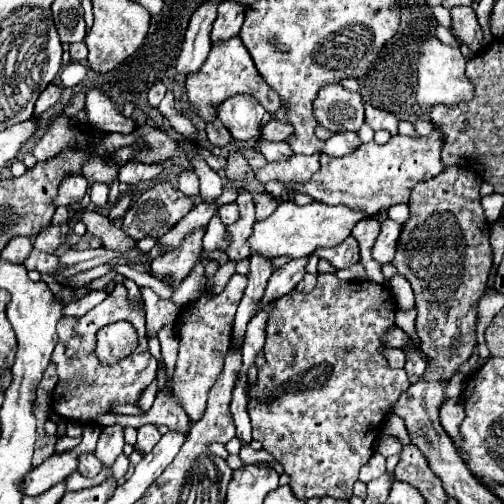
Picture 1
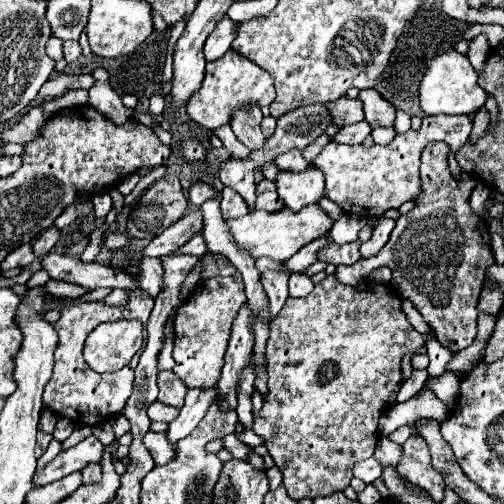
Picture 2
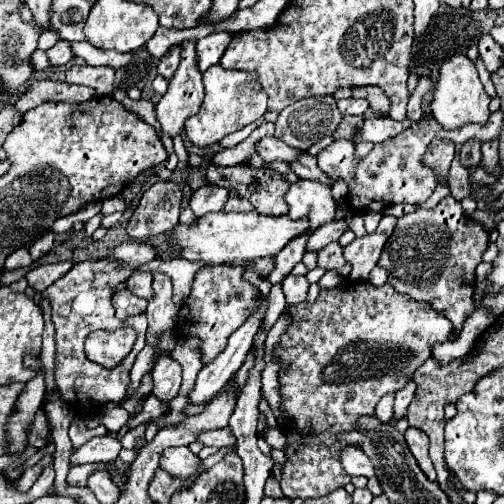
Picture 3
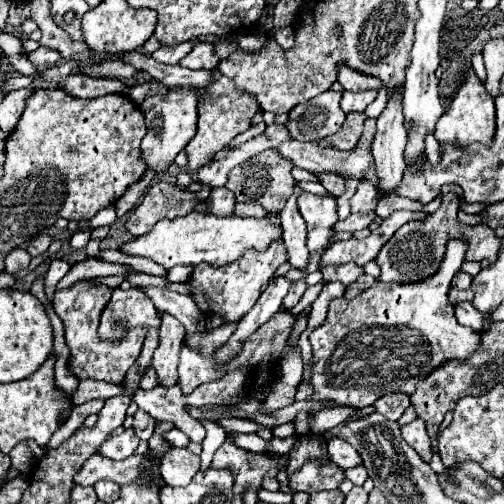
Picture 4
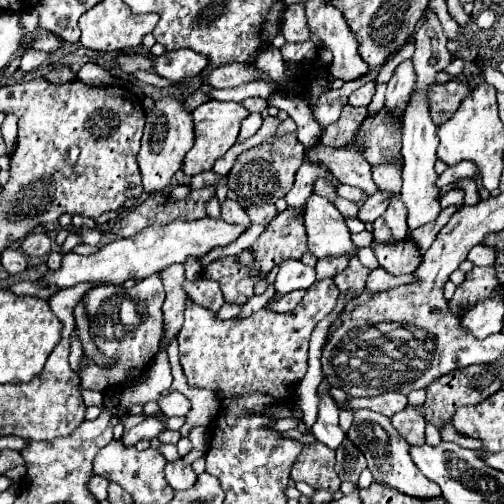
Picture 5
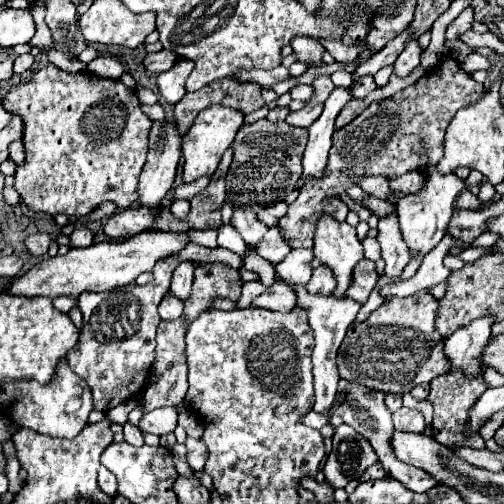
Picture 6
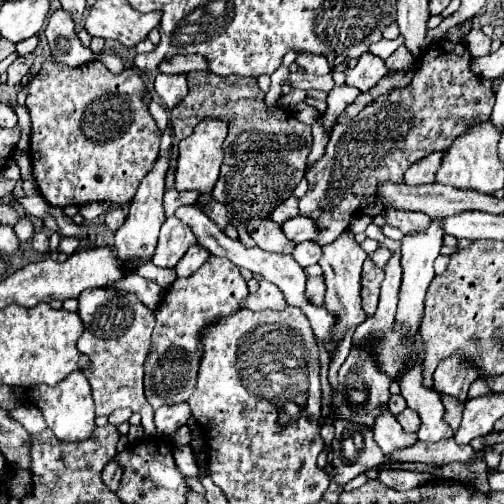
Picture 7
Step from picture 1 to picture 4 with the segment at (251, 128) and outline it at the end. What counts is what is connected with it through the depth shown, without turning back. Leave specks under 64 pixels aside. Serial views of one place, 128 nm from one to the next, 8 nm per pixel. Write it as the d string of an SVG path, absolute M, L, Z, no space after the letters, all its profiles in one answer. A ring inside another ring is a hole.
M366 118L364 122L364 132L362 132L362 138L360 142L342 152L342 150L336 150L336 148L322 148L320 144L312 144L312 142L298 142L298 140L288 140L284 144L278 146L278 152L292 160L296 166L308 170L308 172L314 172L314 174L336 174L336 176L342 176L342 178L354 178L358 182L364 180L364 172L370 168L372 164L372 154L370 154L370 142L374 140L374 130L376 130L376 118Z

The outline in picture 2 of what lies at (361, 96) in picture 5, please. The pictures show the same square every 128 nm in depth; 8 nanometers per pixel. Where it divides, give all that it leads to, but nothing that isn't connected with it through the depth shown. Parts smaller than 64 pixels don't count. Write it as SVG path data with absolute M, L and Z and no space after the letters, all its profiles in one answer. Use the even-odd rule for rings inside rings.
M346 96L330 102L328 108L330 108L330 112L332 112L334 124L338 124L338 126L354 124L354 122L360 122L360 120L364 118L360 100L350 100L350 98L346 98Z

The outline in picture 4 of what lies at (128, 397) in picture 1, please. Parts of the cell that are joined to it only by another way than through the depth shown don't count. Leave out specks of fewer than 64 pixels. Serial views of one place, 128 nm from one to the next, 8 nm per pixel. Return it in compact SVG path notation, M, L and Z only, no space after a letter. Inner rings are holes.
M84 280L66 290L58 290L54 296L54 310L64 322L66 344L70 348L70 360L72 360L72 366L70 366L72 374L76 374L78 378L96 378L96 380L120 384L128 368L138 360L148 330L146 327L138 326L130 330L126 338L120 342L102 342L96 330L100 322L100 312L108 302L108 298L110 298L110 290L106 286L86 284Z

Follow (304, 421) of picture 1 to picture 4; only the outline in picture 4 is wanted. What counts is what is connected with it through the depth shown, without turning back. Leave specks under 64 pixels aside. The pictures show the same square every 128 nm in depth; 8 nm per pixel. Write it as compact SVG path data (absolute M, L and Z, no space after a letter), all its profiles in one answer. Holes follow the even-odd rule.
M448 240L440 270L428 280L396 284L376 282L358 298L330 302L322 326L310 334L314 352L314 400L332 400L336 406L364 408L388 392L412 394L416 384L448 360L468 360L480 350L480 332L462 326L448 300L448 288L468 250L466 240ZM306 462L302 470L290 476L290 486L300 492L322 492L322 490L336 490L344 480L344 472L336 464L322 464L322 462Z

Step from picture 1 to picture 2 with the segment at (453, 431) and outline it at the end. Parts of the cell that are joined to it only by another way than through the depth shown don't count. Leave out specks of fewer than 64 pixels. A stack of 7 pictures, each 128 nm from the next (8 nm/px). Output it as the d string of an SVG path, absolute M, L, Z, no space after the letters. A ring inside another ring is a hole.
M428 384L422 388L418 396L412 396L404 404L394 404L384 412L379 419L378 431L380 434L390 434L398 426L412 426L420 418L432 418L438 422L444 422L448 418L446 406L434 396L434 392L428 388Z

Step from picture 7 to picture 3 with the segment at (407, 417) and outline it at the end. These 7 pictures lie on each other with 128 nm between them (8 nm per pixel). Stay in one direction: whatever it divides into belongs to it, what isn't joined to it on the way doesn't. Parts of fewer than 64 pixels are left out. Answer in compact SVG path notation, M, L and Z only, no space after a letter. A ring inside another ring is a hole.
M412 426L406 430L404 436L406 436L408 448L414 454L414 458L418 460L422 472L426 476L430 476L432 480L436 480L436 470L434 470L434 464L432 464L432 460L428 456L428 436L424 436L424 432L420 432L418 428L412 428Z

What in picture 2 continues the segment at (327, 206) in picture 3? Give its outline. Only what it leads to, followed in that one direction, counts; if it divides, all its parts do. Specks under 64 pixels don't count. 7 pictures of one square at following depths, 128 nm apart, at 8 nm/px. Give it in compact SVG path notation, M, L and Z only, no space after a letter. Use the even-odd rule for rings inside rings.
M316 166L304 172L280 172L276 186L284 204L296 212L306 204L320 202L324 196L324 174Z

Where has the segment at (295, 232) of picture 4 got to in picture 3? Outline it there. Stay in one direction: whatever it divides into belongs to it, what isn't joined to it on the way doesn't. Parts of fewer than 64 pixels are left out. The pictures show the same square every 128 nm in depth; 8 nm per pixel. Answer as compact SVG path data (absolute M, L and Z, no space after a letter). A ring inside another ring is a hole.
M304 232L304 236L298 236L296 240L292 240L292 244L288 244L288 248L282 248L282 252L276 256L276 266L274 272L282 276L288 276L290 270L302 262L302 256L306 252L306 244L308 244L308 236L310 232Z

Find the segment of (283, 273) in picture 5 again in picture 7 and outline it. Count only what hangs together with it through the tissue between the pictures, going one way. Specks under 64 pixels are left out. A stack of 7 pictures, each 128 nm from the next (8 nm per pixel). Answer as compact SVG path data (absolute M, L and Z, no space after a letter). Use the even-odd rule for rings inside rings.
M306 240L306 242L300 242L298 246L296 246L296 250L294 250L294 258L296 258L296 262L302 266L302 268L306 268L306 266L310 266L310 264L316 264L318 260L320 260L320 252L322 252L322 246L320 244L316 244L314 240Z

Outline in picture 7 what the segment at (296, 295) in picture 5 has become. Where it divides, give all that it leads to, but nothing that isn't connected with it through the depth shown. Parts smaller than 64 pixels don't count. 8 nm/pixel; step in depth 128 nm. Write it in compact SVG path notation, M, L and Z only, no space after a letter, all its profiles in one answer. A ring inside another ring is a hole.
M262 280L258 292L250 294L244 300L244 308L248 310L284 310L288 306L288 302L284 300L284 294L280 292L280 288L276 288L272 282Z

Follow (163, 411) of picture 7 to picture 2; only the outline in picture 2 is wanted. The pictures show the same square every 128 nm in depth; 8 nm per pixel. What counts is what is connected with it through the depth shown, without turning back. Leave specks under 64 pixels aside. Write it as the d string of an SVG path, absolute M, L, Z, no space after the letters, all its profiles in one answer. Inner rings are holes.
M96 436L84 438L80 444L76 444L70 450L60 452L50 464L46 464L42 470L36 472L34 484L46 486L58 478L64 478L76 470L82 470L90 462L100 462L100 456L104 454L104 444Z

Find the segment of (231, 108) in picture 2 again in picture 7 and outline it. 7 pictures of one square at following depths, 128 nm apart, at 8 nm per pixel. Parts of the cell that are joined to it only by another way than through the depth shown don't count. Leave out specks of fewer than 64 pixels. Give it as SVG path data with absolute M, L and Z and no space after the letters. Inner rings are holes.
M204 120L200 122L192 136L180 140L178 144L178 166L176 166L176 182L174 186L188 186L188 188L178 188L180 192L182 190L198 190L202 194L208 194L212 192L216 180L218 180L218 174L220 174L220 164L222 164L222 142L226 138L226 132L228 132L228 124L222 122L222 120Z

